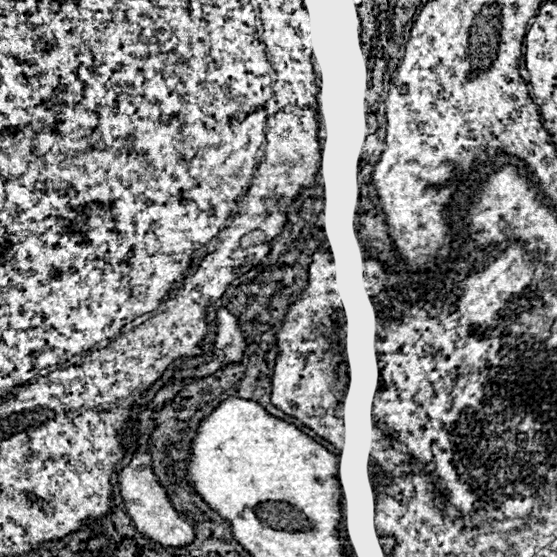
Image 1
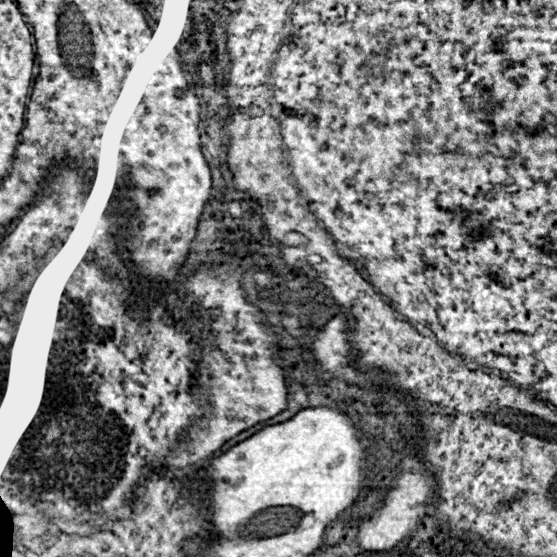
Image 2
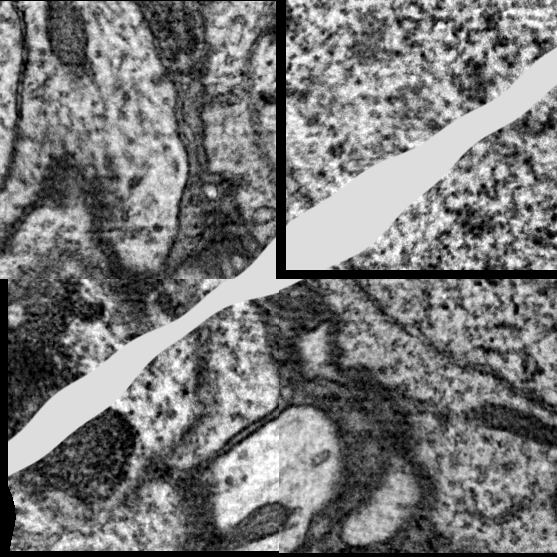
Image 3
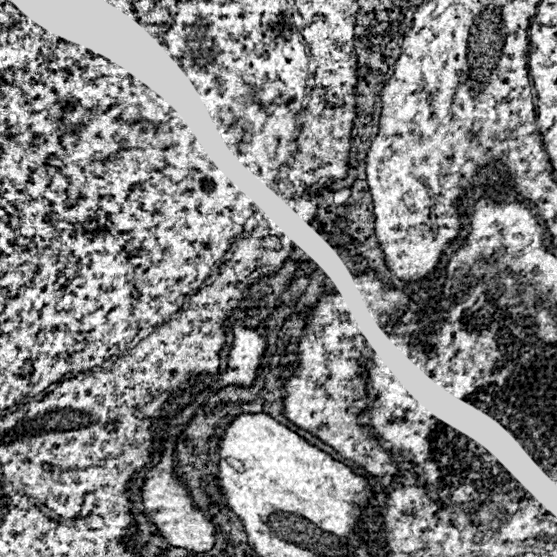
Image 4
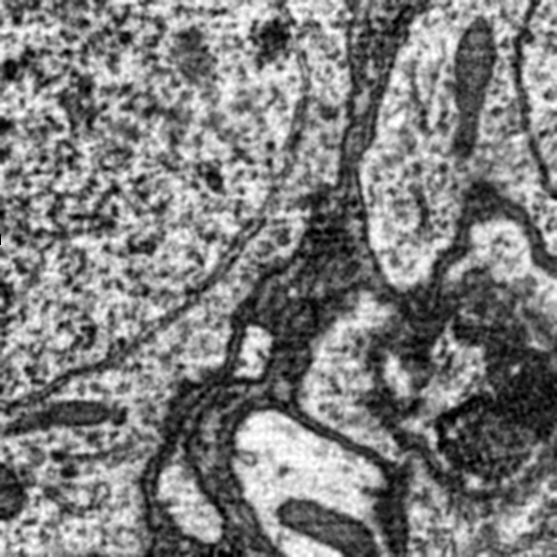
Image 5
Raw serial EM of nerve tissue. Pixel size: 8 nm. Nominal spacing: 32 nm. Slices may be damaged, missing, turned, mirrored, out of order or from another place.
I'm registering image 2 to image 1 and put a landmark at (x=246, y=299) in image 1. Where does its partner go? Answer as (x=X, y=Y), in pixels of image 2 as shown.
(x=313, y=303)

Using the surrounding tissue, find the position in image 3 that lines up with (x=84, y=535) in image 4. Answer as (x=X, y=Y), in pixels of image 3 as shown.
(x=472, y=533)

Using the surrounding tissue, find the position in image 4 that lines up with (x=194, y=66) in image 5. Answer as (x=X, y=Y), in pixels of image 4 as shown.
(x=204, y=56)

